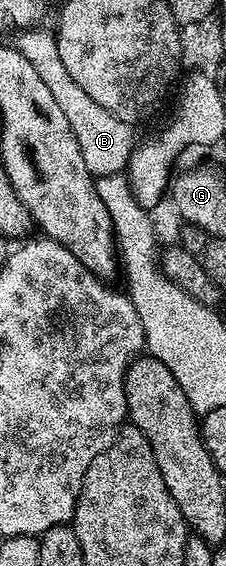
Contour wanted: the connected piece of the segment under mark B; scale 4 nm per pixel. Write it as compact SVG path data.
M43 27L23 29L17 34L16 48L32 67L36 67L40 79L44 79L48 91L56 99L56 104L64 110L64 116L72 126L72 135L76 135L76 143L80 143L80 155L84 155L84 167L95 179L107 177L116 173L122 173L130 164L130 156L136 144L135 126L127 121L116 119L96 99L92 99L82 88L76 84L76 79L64 71L64 62L60 60L58 39L53 32L50 33Z

